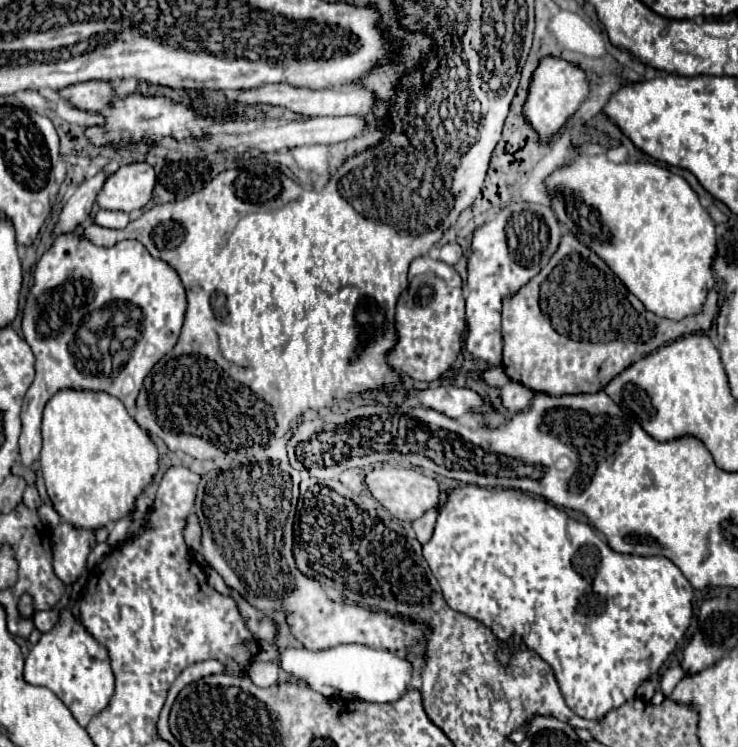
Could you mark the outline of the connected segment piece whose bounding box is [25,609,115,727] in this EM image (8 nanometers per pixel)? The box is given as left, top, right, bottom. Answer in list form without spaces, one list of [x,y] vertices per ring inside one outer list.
[[[69,609],[59,613],[55,627],[43,633],[39,643],[31,649],[29,657],[25,659],[25,681],[51,689],[69,707],[81,727],[85,727],[93,715],[103,711],[115,693],[115,677],[109,665],[107,649]]]

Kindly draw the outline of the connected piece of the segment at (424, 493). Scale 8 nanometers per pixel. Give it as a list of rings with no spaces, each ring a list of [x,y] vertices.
[[[383,467],[367,473],[365,485],[369,493],[397,519],[401,521],[415,521],[425,511],[433,509],[439,501],[439,485],[435,479],[425,477],[423,473],[417,473],[413,469],[401,469],[401,467]]]

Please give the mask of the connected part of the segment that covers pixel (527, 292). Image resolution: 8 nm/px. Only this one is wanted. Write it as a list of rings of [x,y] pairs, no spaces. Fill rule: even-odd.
[[[563,235],[557,253],[549,265],[533,277],[517,295],[503,301],[503,369],[515,383],[523,383],[531,391],[547,395],[577,395],[597,393],[615,375],[625,371],[631,363],[653,353],[661,345],[675,341],[687,333],[699,333],[711,327],[717,315],[717,293],[709,291],[699,315],[691,315],[681,321],[663,319],[643,307],[643,303],[631,295],[619,277],[575,235]]]

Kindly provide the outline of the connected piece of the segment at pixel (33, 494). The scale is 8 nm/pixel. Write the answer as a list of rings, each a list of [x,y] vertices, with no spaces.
[[[27,487],[25,493],[23,493],[23,503],[31,509],[37,509],[41,505],[41,499],[39,499],[39,493],[35,487]]]

